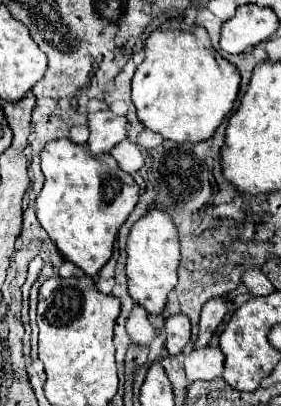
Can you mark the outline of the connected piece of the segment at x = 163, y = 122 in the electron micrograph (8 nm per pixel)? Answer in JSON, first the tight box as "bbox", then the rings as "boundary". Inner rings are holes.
{"bbox":[133,20,241,142],"boundary":[[[169,20],[145,42],[145,60],[133,76],[133,104],[143,126],[173,142],[209,140],[221,120],[233,110],[241,76],[237,68],[217,54],[201,26]]]}

